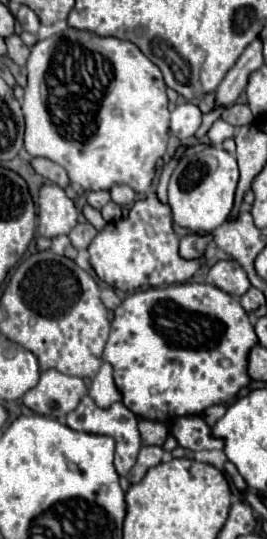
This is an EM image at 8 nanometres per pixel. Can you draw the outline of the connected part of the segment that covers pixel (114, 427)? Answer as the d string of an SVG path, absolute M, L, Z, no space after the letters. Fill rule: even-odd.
M85 396L81 400L81 404L67 416L67 426L77 430L77 432L111 436L117 442L117 452L115 452L117 474L127 476L127 472L133 468L133 464L137 460L137 454L139 454L139 448L141 448L141 438L139 438L139 430L137 430L137 416L131 410L127 410L127 406L123 402L117 402L111 408L103 410L89 396Z

